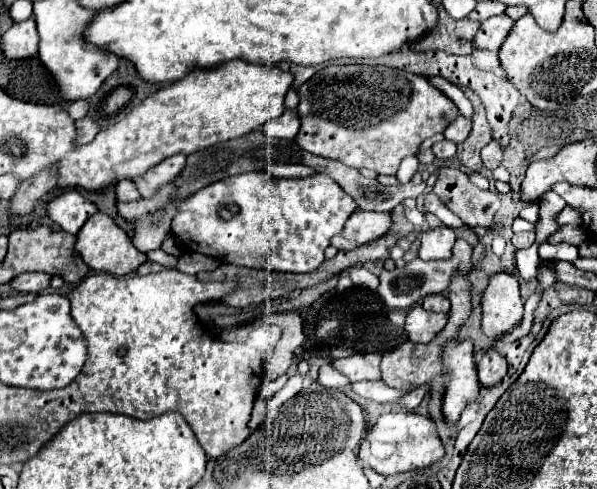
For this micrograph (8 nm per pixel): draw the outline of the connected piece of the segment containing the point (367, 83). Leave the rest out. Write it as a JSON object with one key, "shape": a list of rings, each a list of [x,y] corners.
{"shape":[[[327,66],[323,68],[321,72],[317,72],[313,78],[309,78],[305,84],[299,86],[299,106],[297,106],[297,112],[299,112],[299,118],[301,118],[301,130],[295,138],[295,142],[307,150],[307,152],[313,152],[313,154],[319,154],[319,156],[327,156],[327,158],[333,158],[333,160],[341,160],[353,168],[369,168],[369,170],[377,170],[379,174],[395,174],[397,168],[399,168],[399,162],[409,156],[409,154],[417,154],[417,148],[419,144],[433,136],[433,134],[439,134],[439,132],[445,132],[449,120],[453,120],[453,116],[457,116],[457,106],[437,88],[433,88],[429,84],[429,80],[425,76],[417,76],[417,74],[411,74],[411,72],[401,72],[401,70],[395,70],[395,68],[387,68],[387,66]]]}

